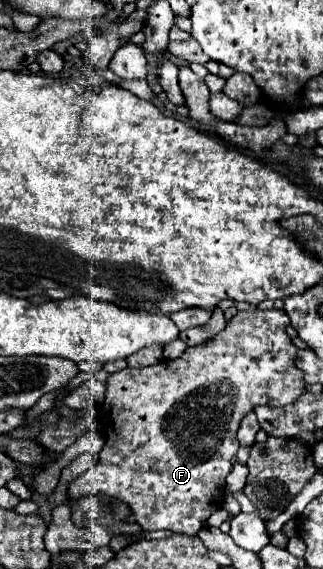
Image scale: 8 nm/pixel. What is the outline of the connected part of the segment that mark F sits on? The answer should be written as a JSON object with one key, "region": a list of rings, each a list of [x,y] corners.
{"region":[[[284,310],[238,312],[212,342],[188,348],[176,360],[160,360],[154,366],[124,368],[112,374],[106,382],[106,444],[100,450],[100,462],[76,478],[68,486],[68,494],[114,496],[132,508],[136,522],[144,530],[170,530],[190,536],[202,530],[210,514],[222,506],[224,482],[238,452],[236,430],[244,414],[254,410],[256,404],[292,404],[304,392],[302,372],[294,366],[298,348],[284,330],[288,324],[290,320]]]}

